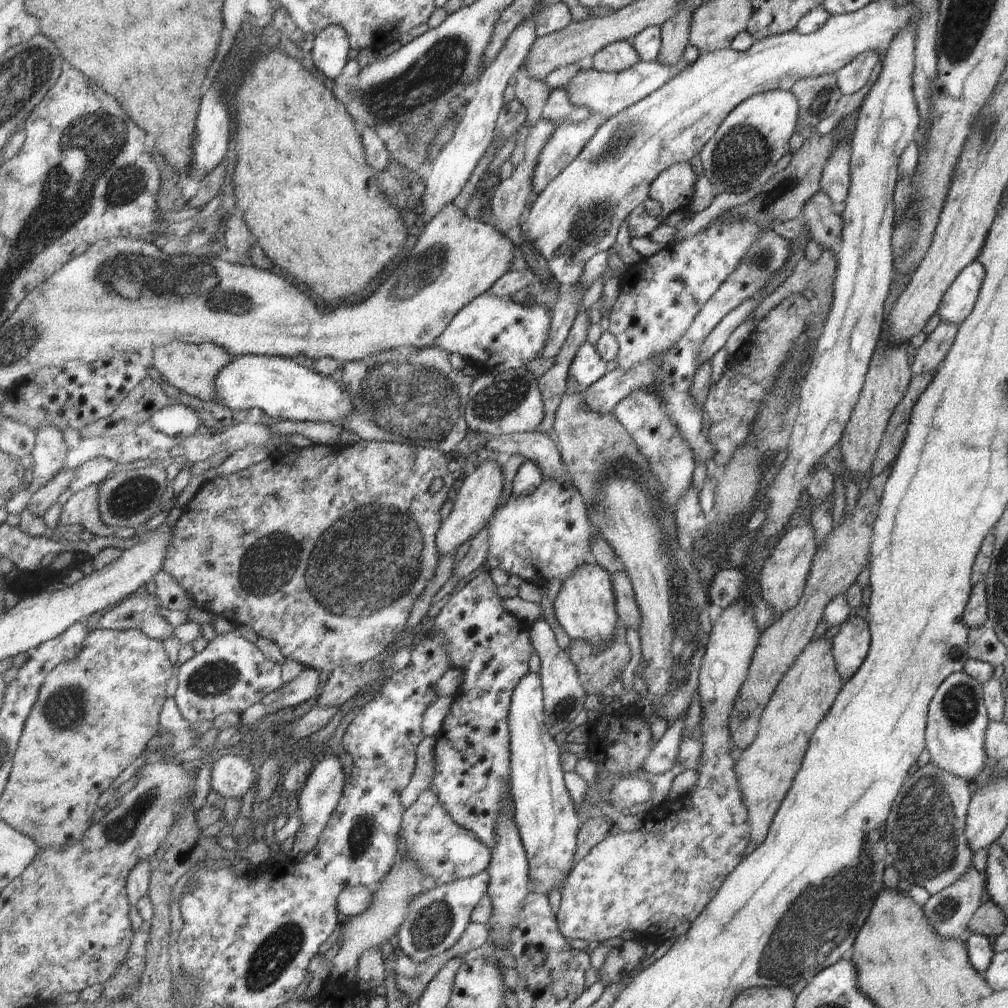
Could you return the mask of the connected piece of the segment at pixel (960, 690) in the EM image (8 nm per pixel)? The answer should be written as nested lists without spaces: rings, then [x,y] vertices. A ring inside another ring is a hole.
[[[963,671],[950,674],[936,688],[928,702],[924,728],[925,750],[929,762],[965,780],[968,784],[981,774],[989,761],[983,750],[983,736],[988,718],[981,700],[982,684]]]

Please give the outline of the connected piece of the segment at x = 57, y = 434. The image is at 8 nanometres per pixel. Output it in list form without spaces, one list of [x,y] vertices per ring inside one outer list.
[[[51,423],[38,428],[36,446],[32,453],[34,458],[31,473],[33,488],[47,485],[63,470],[69,448],[62,433]]]

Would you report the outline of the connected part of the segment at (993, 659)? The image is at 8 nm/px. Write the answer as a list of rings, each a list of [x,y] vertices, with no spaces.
[[[989,627],[969,628],[967,630],[967,646],[968,658],[985,662],[992,667],[1007,659],[1005,647]]]

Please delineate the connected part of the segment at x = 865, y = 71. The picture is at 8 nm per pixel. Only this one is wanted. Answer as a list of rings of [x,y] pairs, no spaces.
[[[867,50],[842,66],[835,73],[835,86],[839,88],[839,92],[841,94],[855,94],[857,90],[861,90],[867,84],[867,80],[871,78],[873,66],[877,64],[879,59],[875,50]]]

